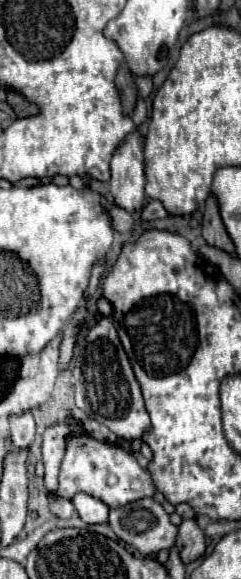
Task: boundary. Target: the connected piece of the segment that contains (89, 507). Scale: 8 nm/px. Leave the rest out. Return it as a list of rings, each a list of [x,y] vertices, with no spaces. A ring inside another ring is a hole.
[[[77,493],[71,497],[71,503],[75,505],[75,511],[85,523],[105,523],[109,515],[109,507],[101,503],[99,499],[87,495],[87,493]]]

